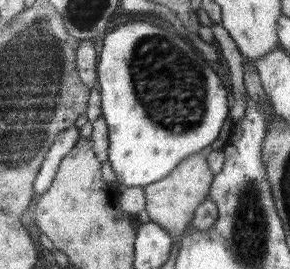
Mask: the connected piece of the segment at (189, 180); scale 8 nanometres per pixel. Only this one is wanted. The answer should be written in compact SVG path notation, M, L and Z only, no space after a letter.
M195 154L182 161L164 180L145 187L147 195L147 213L152 222L159 223L175 240L181 240L192 228L197 209L210 197L213 179L208 161L204 155Z

